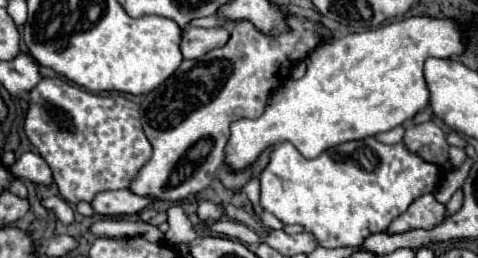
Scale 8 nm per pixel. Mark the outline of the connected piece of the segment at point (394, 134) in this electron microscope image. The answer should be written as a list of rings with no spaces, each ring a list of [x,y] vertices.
[[[400,125],[400,127],[394,127],[394,129],[386,131],[386,133],[380,133],[376,139],[378,139],[380,143],[394,145],[394,143],[400,143],[400,141],[402,141],[402,135],[404,135],[404,127]]]

